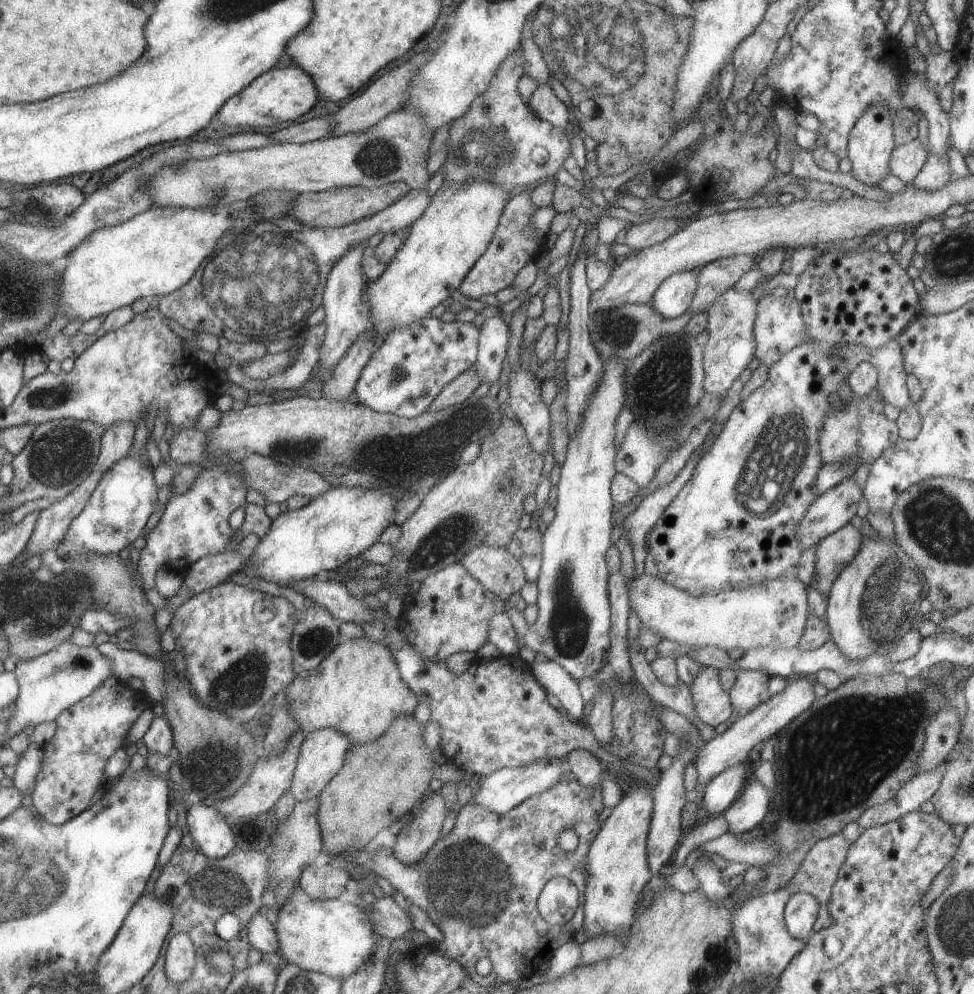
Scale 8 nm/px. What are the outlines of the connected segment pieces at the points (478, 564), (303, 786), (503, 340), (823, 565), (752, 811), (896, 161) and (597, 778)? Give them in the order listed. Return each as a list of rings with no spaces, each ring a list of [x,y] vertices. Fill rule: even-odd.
[[[481,544],[467,552],[457,562],[487,591],[501,600],[508,600],[525,584],[521,566],[510,556],[504,547],[489,547]]]
[[[313,729],[305,732],[289,789],[294,800],[307,801],[316,798],[342,766],[349,748],[350,743],[346,737],[334,729]]]
[[[502,316],[485,318],[477,338],[476,358],[472,368],[479,383],[492,384],[499,379],[508,348],[509,328]]]
[[[850,523],[819,541],[811,586],[827,596],[844,566],[859,553],[861,542],[862,535]]]
[[[754,777],[749,778],[744,790],[722,812],[727,832],[739,836],[757,827],[767,812],[769,800],[771,799],[760,782]]]
[[[913,138],[910,142],[895,147],[891,152],[888,163],[890,175],[899,178],[905,184],[909,184],[919,174],[928,156],[929,152],[925,152],[921,142]]]
[[[584,749],[571,750],[565,757],[566,767],[584,788],[599,787],[606,766]]]

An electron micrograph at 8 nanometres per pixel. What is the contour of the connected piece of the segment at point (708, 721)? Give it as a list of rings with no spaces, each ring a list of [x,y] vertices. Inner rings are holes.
[[[703,667],[689,688],[694,710],[701,723],[715,729],[733,712],[728,692],[721,688],[717,670]]]

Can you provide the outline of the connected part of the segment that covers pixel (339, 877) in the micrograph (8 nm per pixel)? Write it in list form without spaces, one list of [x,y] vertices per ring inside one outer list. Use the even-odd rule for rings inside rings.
[[[329,864],[320,868],[311,865],[301,872],[299,884],[310,899],[333,899],[351,885],[351,878],[341,865]]]

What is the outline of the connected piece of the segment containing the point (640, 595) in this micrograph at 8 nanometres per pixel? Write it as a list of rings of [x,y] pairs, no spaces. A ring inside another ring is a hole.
[[[641,574],[630,581],[630,612],[640,626],[659,639],[691,648],[711,646],[723,651],[758,647],[797,647],[809,614],[806,590],[797,579],[779,579],[751,586],[746,590],[720,591],[718,594],[689,595],[657,576]]]

